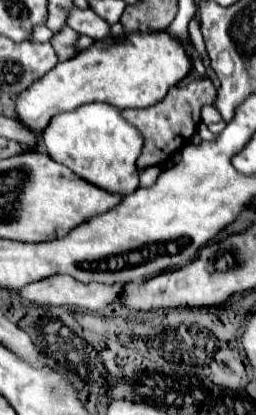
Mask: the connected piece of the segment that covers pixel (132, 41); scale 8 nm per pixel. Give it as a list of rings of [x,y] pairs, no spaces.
[[[138,31],[138,33],[128,33],[124,37],[112,37],[112,39],[96,41],[92,47],[80,51],[72,61],[58,63],[40,81],[32,83],[24,93],[20,93],[16,97],[16,115],[18,115],[20,123],[28,125],[38,137],[42,137],[44,125],[48,125],[54,115],[64,113],[64,111],[74,111],[86,103],[108,103],[116,109],[140,109],[140,107],[154,105],[188,71],[190,71],[190,59],[184,53],[182,45],[162,31],[154,31],[154,33],[152,31],[150,33]]]

